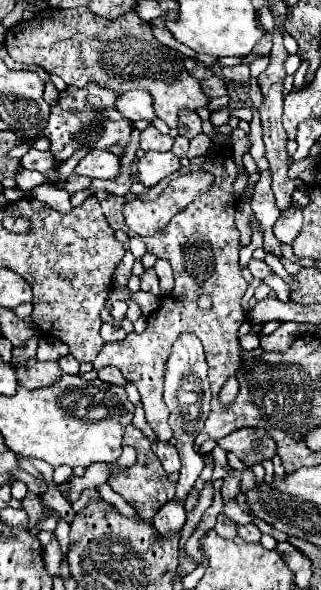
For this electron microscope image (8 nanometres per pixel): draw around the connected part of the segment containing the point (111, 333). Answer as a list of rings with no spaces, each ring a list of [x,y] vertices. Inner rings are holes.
[[[110,322],[102,324],[102,330],[100,330],[100,334],[102,334],[102,338],[104,338],[106,342],[118,342],[118,340],[122,340],[122,338],[126,336],[124,328],[116,328],[116,326],[112,326]]]

